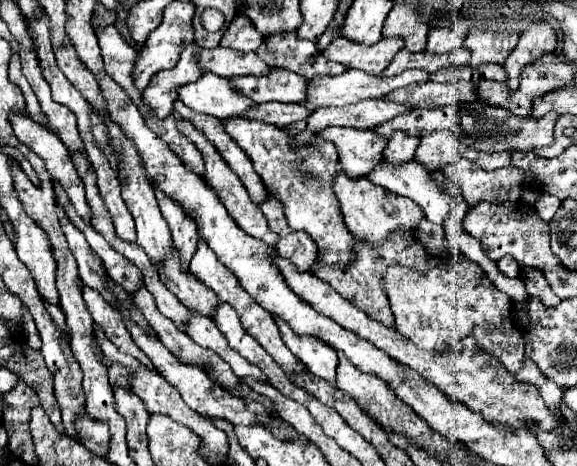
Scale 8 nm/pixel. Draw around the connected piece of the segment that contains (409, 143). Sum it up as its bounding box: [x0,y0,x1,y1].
[384,131,420,163]

